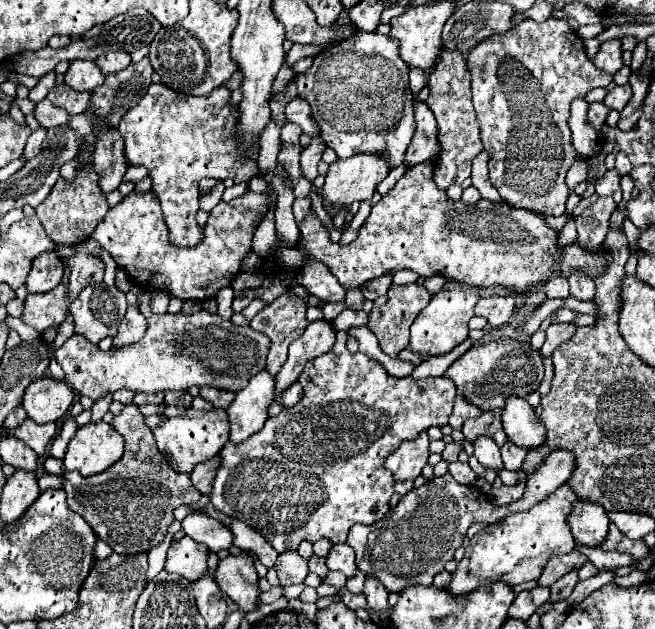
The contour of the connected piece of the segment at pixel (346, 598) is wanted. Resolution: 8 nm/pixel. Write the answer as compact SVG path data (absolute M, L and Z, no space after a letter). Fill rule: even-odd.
M342 588L342 590L340 590L340 596L342 596L342 602L344 602L350 610L354 610L354 612L366 606L366 596L362 596L362 594L352 594L352 592L346 592L346 590Z

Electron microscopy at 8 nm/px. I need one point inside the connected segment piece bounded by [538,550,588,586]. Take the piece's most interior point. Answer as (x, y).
(559, 565)

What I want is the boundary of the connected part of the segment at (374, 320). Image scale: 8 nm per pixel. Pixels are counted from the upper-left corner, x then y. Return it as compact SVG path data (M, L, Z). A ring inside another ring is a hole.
M412 282L412 284L402 284L402 286L390 284L386 296L388 296L388 302L382 304L382 306L378 306L378 308L372 308L372 312L368 314L366 328L370 328L376 334L378 342L380 342L380 348L388 356L396 358L396 354L408 346L408 338L410 338L410 330L408 328L414 322L414 318L418 316L418 312L422 308L426 308L426 304L430 302L432 294L428 292L428 288L424 284Z

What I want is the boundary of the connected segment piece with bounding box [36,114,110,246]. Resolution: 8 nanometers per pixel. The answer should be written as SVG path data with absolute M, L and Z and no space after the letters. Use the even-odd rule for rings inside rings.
M72 116L70 118L70 126L76 130L78 138L84 138L88 142L88 148L84 150L84 154L80 154L78 158L82 162L88 164L86 170L82 170L74 182L62 182L62 178L58 180L58 184L52 188L50 196L36 206L36 216L40 218L42 226L46 228L46 234L50 236L50 240L54 244L64 244L64 246L74 246L78 242L84 242L90 238L90 234L94 232L94 228L102 222L102 216L106 216L106 212L110 210L104 194L98 188L98 176L92 168L92 148L94 148L94 134L92 134L92 122L86 116Z

